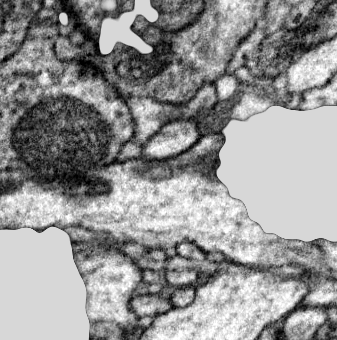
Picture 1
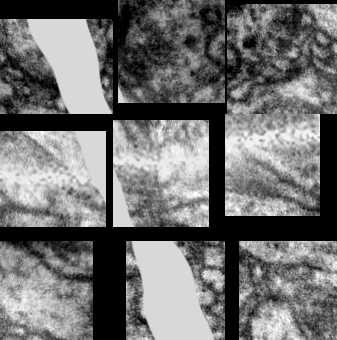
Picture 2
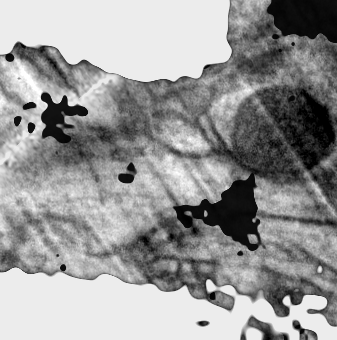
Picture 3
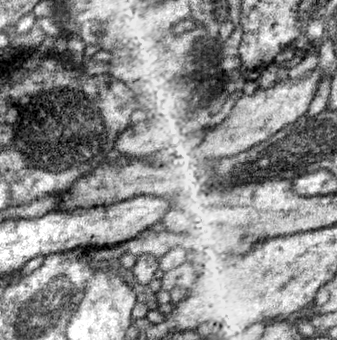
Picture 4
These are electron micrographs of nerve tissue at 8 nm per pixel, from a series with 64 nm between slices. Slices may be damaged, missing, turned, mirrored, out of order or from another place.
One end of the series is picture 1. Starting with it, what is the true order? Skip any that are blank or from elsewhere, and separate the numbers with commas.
1, 3, 4, 2

